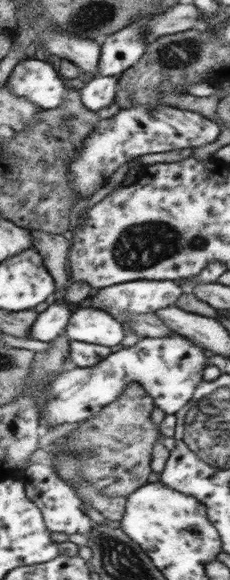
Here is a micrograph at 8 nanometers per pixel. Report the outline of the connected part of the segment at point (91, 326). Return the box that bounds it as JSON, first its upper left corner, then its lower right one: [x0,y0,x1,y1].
[65,306,127,347]

